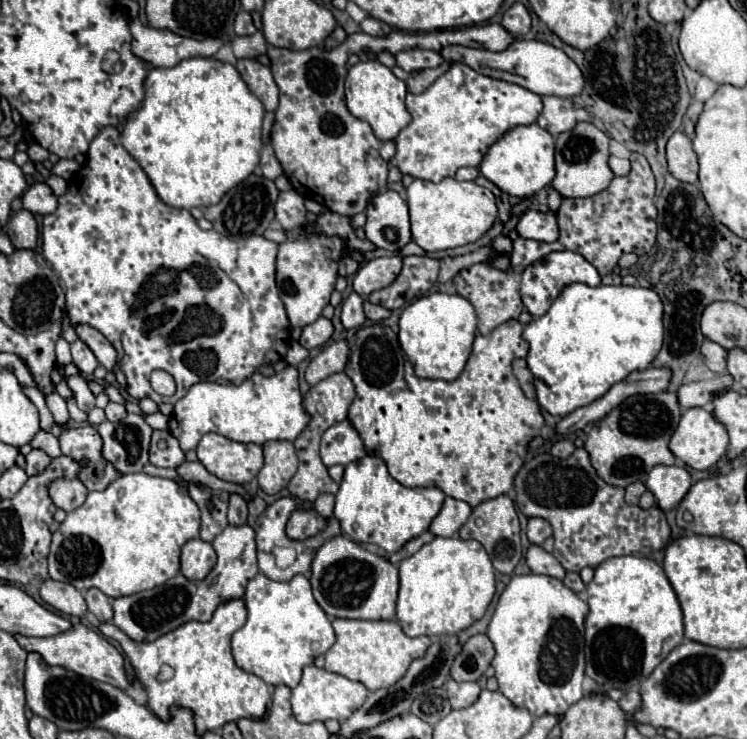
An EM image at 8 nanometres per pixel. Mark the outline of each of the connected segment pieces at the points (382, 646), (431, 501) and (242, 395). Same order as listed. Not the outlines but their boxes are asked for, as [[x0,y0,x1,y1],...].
[[325,619,429,691],[335,455,445,553],[169,367,307,451]]

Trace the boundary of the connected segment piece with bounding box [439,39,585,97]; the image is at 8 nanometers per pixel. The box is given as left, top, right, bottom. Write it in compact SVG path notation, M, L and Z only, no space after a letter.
M515 39L515 43L509 49L505 49L503 53L491 53L487 49L471 49L471 47L463 47L463 45L449 45L449 47L443 47L439 53L449 63L455 63L455 61L467 63L469 67L473 67L475 71L479 71L483 75L517 83L537 95L575 97L585 87L585 77L583 77L581 69L573 63L571 57L567 57L557 47L543 43L543 41L535 41L535 39L529 39L529 41Z

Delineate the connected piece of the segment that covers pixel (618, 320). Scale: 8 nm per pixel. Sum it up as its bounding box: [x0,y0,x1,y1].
[523,283,663,417]

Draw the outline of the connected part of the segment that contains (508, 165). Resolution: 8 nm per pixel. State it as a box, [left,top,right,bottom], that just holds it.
[479,123,555,199]

